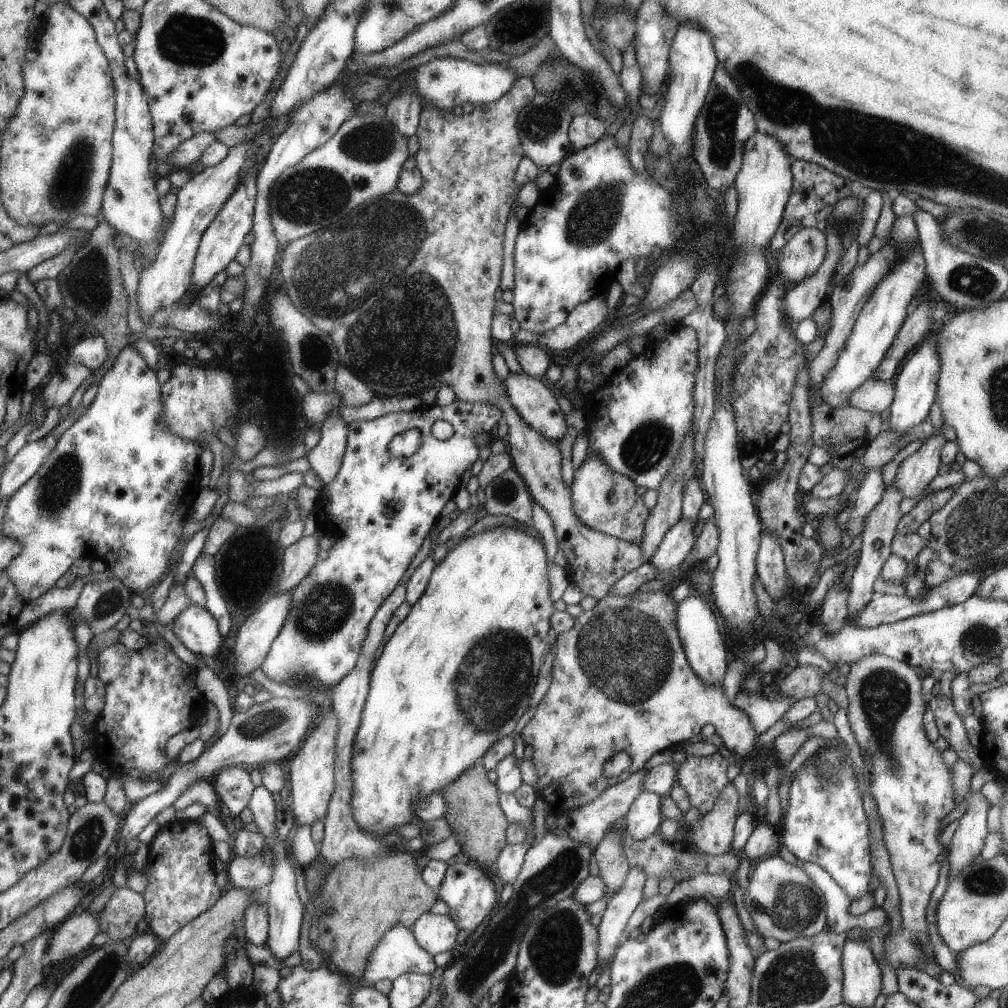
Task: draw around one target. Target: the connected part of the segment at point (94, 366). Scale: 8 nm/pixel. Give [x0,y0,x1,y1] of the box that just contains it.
[67,335,111,373]

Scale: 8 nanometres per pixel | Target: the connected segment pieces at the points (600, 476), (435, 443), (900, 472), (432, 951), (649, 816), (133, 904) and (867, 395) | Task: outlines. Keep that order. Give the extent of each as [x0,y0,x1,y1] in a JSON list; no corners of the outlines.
[[570,454,649,545],[260,399,501,687],[892,427,946,498],[410,913,457,957],[623,791,663,840],[99,888,146,940],[847,378,893,414]]

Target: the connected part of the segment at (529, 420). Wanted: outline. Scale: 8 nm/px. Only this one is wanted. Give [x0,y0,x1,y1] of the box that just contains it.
[503,372,565,444]

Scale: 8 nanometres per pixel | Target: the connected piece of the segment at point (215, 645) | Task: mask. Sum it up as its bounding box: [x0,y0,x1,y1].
[171,604,221,657]

